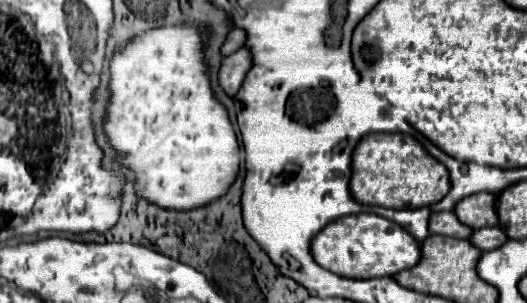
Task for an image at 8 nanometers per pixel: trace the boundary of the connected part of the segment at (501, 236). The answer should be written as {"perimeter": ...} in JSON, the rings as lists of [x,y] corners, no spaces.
{"perimeter":[[[494,226],[494,228],[474,230],[474,236],[470,236],[468,240],[470,240],[478,250],[488,252],[488,250],[494,250],[494,248],[502,246],[508,238],[506,238],[506,234],[504,234],[498,226]]]}

